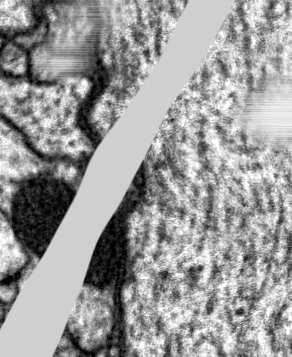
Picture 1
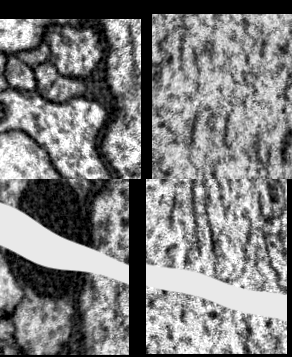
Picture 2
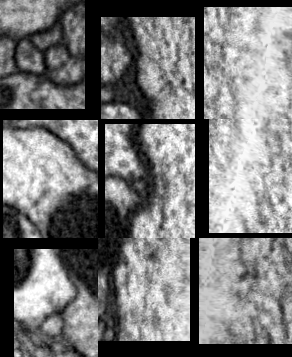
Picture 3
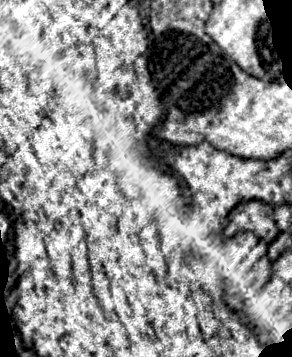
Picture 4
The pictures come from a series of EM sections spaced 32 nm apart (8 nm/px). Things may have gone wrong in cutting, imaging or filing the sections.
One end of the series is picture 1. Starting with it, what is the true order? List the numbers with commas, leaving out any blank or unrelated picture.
1, 2, 3, 4

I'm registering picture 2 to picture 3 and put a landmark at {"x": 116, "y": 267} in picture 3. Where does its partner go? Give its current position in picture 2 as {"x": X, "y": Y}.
{"x": 82, "y": 293}

